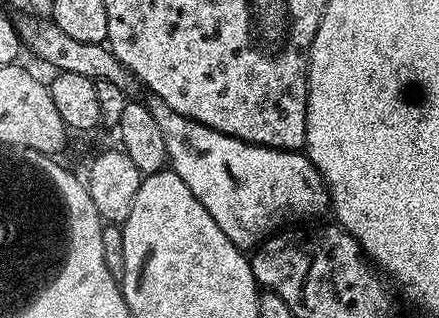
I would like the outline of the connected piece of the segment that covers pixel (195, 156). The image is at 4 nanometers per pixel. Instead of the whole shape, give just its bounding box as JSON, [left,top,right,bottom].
[147,93,330,251]

